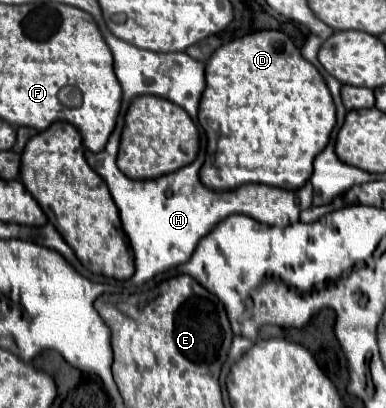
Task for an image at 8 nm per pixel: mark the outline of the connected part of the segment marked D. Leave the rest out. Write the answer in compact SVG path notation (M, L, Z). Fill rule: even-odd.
M261 30L235 38L213 52L207 62L207 88L199 106L199 124L207 134L207 160L201 180L213 190L257 182L299 190L313 174L315 156L327 146L337 122L331 92L319 70L301 56L297 44L281 30Z

